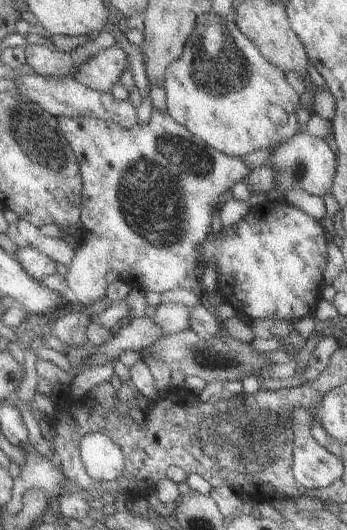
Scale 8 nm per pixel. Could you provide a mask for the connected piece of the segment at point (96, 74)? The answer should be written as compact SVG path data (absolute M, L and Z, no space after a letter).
M114 46L83 63L74 77L92 89L112 92L127 69L130 69L129 55Z

